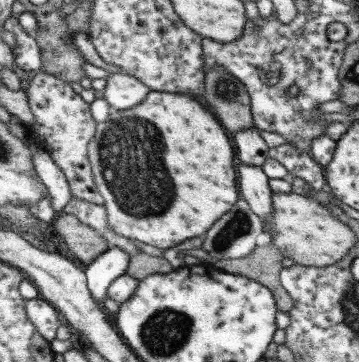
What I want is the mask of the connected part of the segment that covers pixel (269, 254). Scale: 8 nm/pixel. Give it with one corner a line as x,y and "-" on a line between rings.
269,244
257,247
252,254
244,256
244,258
222,259
215,262
214,265
223,271
261,281
272,290
277,298
277,306
280,311
289,314
294,309
294,300
281,282
284,257
285,253
278,246

